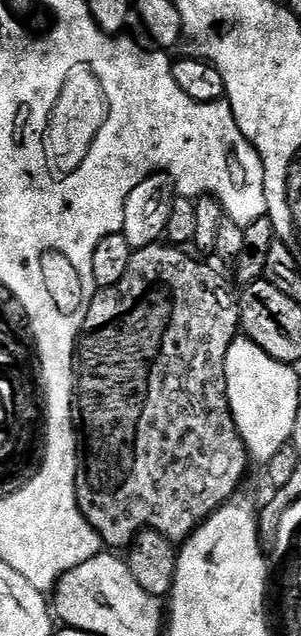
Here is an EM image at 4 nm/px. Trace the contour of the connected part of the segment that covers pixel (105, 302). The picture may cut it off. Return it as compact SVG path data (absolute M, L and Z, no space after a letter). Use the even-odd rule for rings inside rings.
M159 241L148 245L144 249L135 251L132 261L128 261L128 269L124 272L124 277L120 277L120 281L116 281L116 285L104 287L94 292L94 300L90 303L88 313L84 317L84 325L81 333L78 334L76 344L76 394L74 397L74 409L76 412L76 430L78 433L78 476L76 477L76 493L78 494L78 504L84 513L84 517L88 521L88 525L92 525L92 529L96 529L96 533L100 536L103 544L110 549L118 549L114 547L129 548L134 542L139 531L152 530L164 533L164 537L168 537L175 545L181 544L194 534L194 530L205 523L206 518L229 503L231 499L239 494L238 486L242 483L242 478L246 475L246 466L251 466L252 460L249 451L246 449L246 443L240 437L238 426L234 420L234 414L230 408L228 401L228 381L226 380L226 362L228 361L228 349L234 344L235 339L240 335L240 299L237 294L230 292L230 287L209 267L201 258L196 260L186 257L181 253L177 245L171 245L165 241Z

